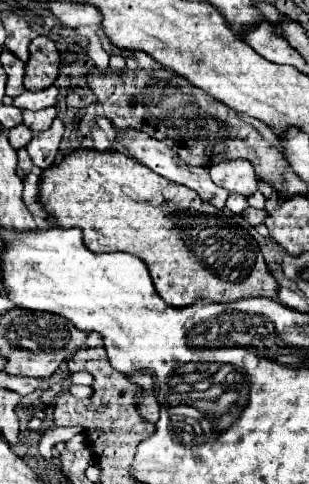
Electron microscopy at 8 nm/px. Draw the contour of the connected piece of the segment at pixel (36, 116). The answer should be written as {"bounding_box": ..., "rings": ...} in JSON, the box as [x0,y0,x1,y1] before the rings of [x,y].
{"bounding_box":[23,106,57,132],"rings":[[[53,106],[45,108],[45,110],[39,110],[39,112],[23,110],[23,124],[33,132],[41,132],[41,130],[47,130],[51,126],[55,116],[57,116],[57,110]]]}

